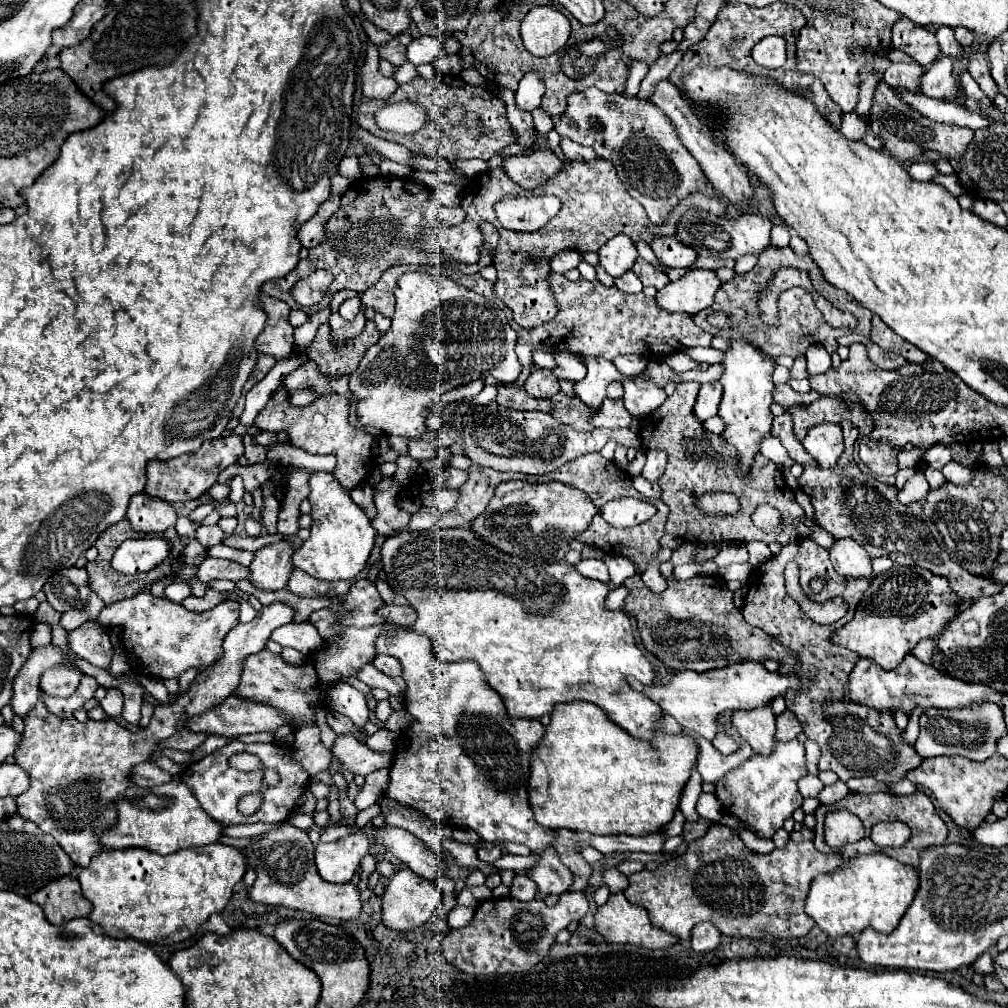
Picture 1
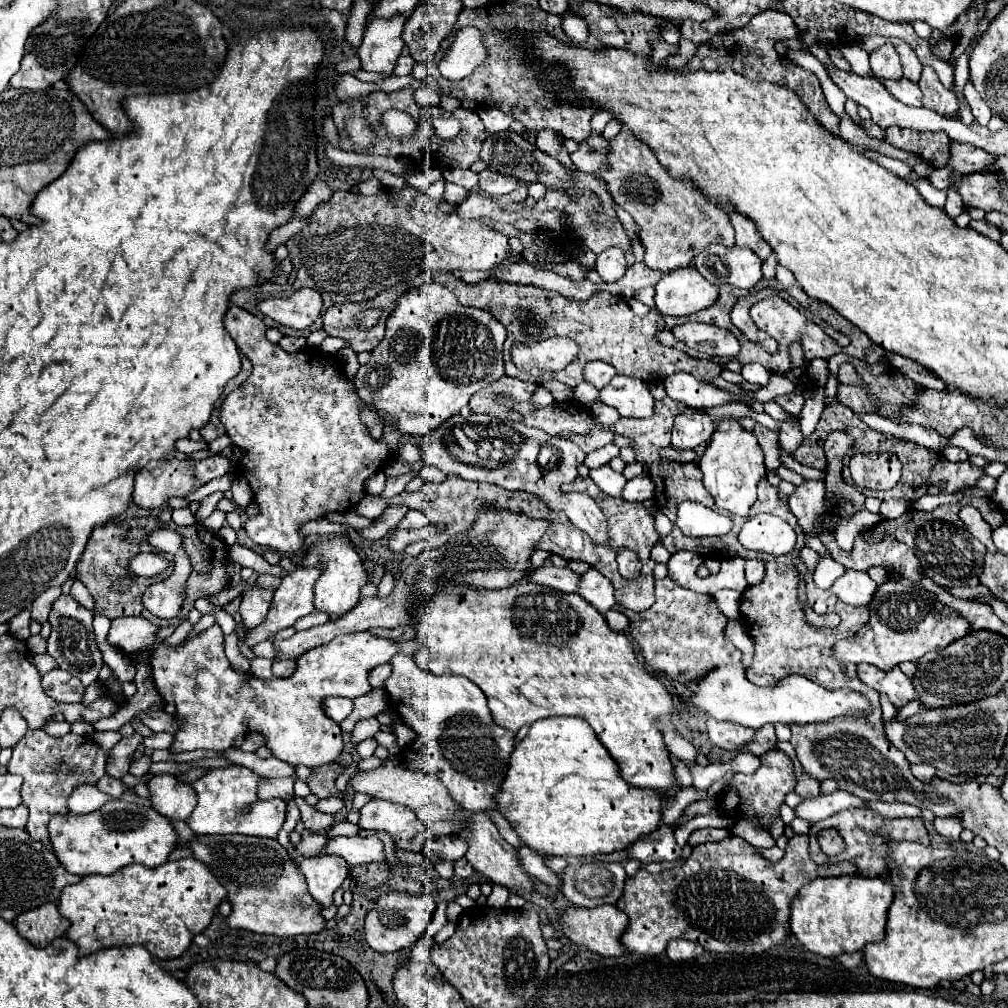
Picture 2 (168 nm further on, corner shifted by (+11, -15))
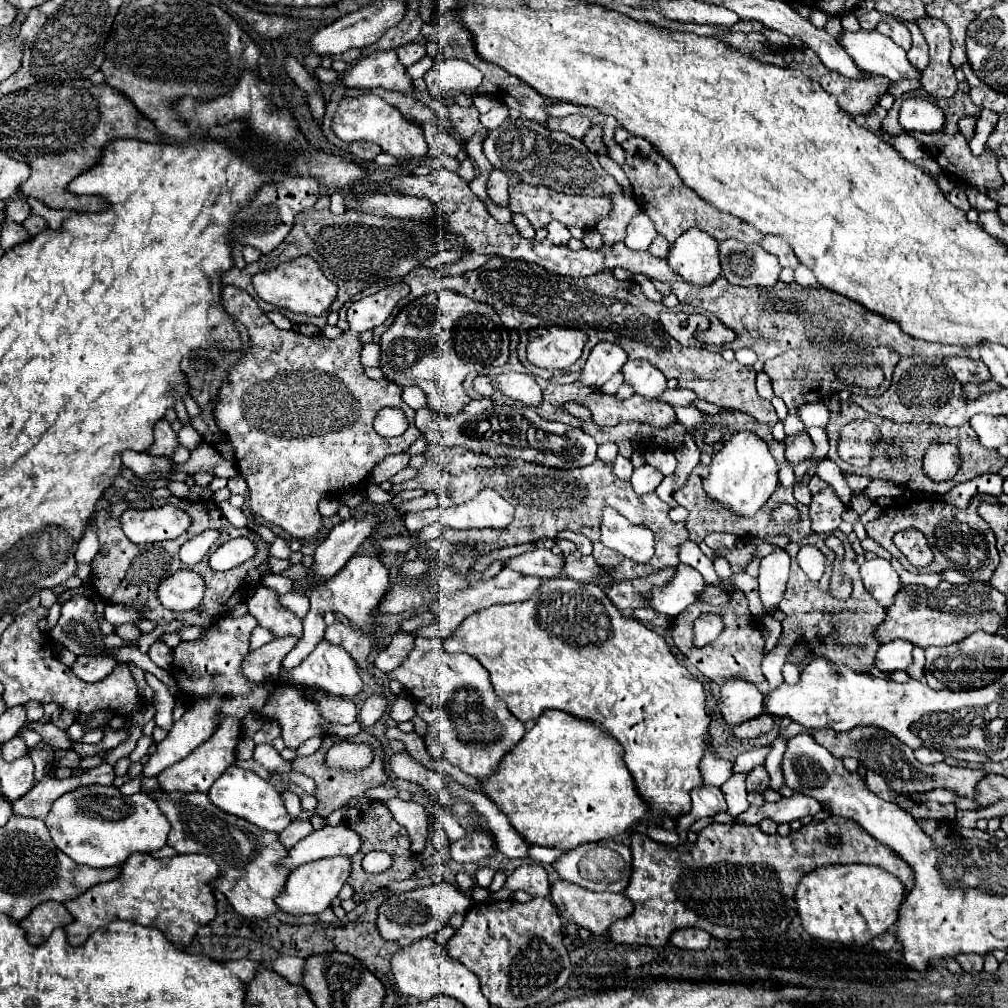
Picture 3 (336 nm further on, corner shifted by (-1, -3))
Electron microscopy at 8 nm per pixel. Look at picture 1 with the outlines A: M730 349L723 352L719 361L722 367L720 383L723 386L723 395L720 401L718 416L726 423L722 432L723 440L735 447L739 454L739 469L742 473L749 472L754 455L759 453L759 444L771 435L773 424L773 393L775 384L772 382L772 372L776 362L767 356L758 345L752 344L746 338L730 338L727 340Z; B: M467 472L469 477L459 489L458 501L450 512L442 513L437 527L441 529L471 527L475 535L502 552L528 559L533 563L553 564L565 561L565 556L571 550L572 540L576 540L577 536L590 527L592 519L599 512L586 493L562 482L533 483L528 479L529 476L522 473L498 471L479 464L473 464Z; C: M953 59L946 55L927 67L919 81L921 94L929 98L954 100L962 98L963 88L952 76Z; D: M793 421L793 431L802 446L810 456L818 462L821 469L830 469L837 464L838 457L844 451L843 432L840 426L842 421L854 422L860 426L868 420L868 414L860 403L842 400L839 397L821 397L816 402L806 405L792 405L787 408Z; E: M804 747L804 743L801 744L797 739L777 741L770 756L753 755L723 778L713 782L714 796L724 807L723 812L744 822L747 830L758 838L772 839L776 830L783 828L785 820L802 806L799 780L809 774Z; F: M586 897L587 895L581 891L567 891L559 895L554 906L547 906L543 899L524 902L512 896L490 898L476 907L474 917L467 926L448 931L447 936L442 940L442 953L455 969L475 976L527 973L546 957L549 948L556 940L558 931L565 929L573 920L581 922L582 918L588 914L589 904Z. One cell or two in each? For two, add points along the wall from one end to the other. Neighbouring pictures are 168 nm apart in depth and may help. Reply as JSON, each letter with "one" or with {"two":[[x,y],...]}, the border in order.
{"A":"one","B":{"two":[[527,479],[502,481],[494,489],[485,509],[471,522],[471,526]]},"C":"one","D":{"two":[[839,423],[816,423],[806,432],[802,440]]},"E":"one","F":"one"}

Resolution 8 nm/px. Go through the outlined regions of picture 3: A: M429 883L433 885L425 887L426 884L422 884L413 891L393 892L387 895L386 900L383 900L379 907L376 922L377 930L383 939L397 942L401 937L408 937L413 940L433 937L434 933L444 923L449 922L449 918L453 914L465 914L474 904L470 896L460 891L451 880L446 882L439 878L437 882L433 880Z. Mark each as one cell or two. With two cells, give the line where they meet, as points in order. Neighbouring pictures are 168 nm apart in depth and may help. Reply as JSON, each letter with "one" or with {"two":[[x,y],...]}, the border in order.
{"A":"one"}

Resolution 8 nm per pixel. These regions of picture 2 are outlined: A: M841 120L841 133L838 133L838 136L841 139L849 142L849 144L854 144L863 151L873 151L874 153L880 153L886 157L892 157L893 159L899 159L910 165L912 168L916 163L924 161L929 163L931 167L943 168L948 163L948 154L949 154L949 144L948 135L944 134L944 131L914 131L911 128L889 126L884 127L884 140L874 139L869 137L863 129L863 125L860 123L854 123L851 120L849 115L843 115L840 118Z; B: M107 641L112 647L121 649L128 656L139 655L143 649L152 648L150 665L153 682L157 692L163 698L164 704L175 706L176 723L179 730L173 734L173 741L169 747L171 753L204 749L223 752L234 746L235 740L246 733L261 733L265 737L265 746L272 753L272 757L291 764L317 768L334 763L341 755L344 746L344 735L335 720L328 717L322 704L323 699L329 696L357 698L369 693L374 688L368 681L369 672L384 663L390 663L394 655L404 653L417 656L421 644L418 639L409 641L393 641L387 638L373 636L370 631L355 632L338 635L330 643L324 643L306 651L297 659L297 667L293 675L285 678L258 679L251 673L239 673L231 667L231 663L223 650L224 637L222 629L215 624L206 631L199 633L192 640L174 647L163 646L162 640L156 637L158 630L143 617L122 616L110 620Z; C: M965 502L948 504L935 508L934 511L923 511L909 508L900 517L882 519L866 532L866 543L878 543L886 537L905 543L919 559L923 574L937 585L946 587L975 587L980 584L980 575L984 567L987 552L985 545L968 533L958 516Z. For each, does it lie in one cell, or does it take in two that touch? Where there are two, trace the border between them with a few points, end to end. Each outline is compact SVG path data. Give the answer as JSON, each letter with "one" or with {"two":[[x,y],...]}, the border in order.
{"A":{"two":[[884,140],[893,147],[916,154],[922,160]]},"B":"one","C":"one"}

